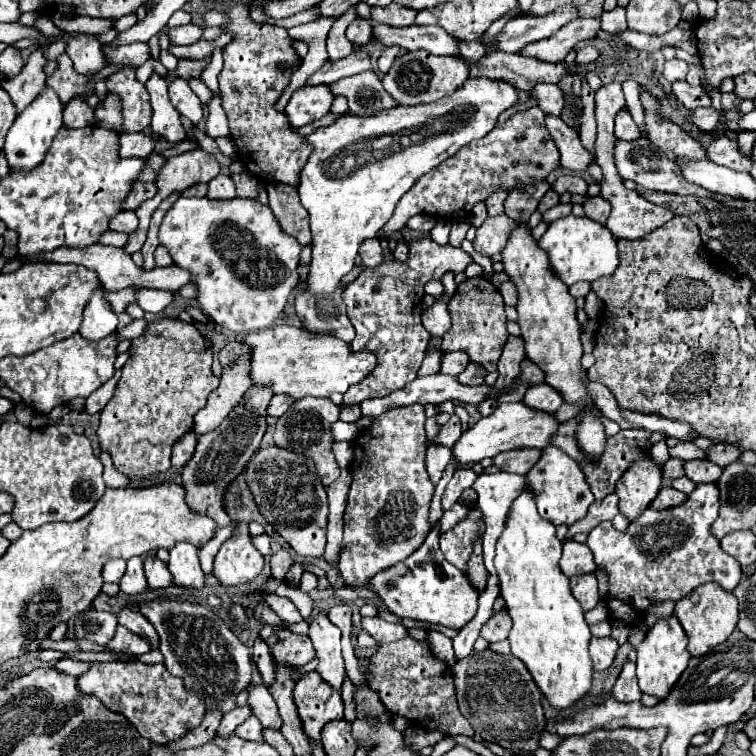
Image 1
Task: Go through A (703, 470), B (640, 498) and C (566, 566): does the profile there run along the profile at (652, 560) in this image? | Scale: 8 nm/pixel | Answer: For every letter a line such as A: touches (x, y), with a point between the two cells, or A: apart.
A: touches (705, 483)
B: touches (639, 514)
C: touches (592, 555)

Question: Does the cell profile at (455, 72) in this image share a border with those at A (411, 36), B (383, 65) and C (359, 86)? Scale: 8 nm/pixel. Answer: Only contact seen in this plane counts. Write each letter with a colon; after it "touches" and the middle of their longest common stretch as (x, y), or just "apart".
A: touches (432, 53)
B: touches (395, 61)
C: touches (388, 93)

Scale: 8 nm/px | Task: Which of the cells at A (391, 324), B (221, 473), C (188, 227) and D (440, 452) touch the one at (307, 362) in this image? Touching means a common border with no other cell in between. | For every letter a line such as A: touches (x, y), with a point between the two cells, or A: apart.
A: touches (371, 372)
B: touches (266, 383)
C: touches (254, 332)
D: apart

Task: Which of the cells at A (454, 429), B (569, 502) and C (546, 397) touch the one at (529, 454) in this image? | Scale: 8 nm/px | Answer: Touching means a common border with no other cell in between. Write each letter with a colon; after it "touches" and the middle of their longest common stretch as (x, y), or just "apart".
A: apart
B: touches (536, 463)
C: apart

